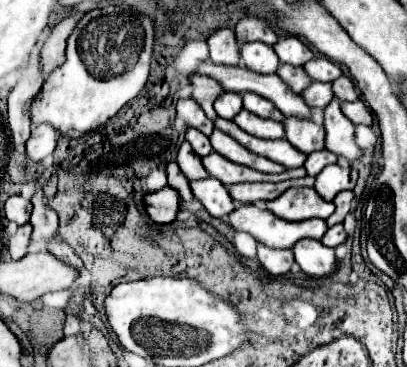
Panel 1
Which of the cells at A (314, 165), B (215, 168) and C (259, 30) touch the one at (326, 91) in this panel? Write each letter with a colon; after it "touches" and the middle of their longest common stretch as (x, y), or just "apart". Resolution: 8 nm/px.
A: apart
B: apart
C: apart

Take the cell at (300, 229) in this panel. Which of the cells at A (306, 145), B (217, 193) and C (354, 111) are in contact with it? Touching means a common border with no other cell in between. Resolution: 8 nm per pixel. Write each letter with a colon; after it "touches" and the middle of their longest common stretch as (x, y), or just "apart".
A: apart
B: touches (231, 211)
C: apart

